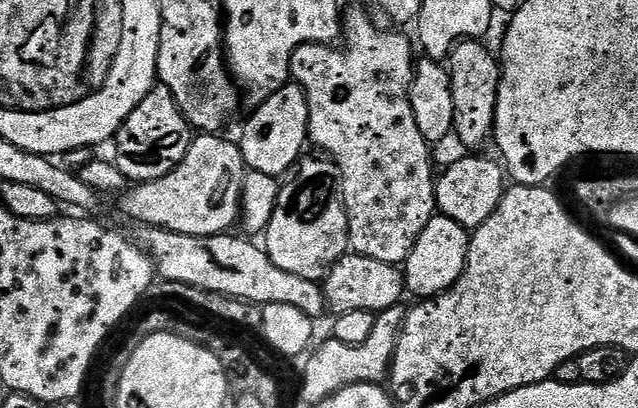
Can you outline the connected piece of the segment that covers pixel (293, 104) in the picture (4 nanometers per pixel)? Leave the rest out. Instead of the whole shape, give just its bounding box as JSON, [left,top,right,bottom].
[235,82,309,178]

